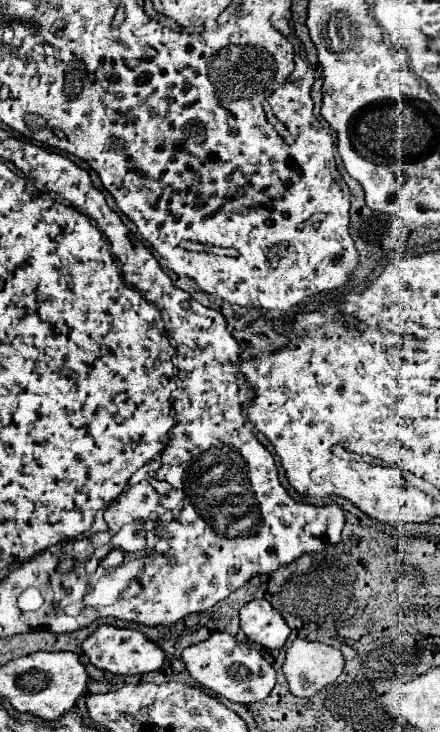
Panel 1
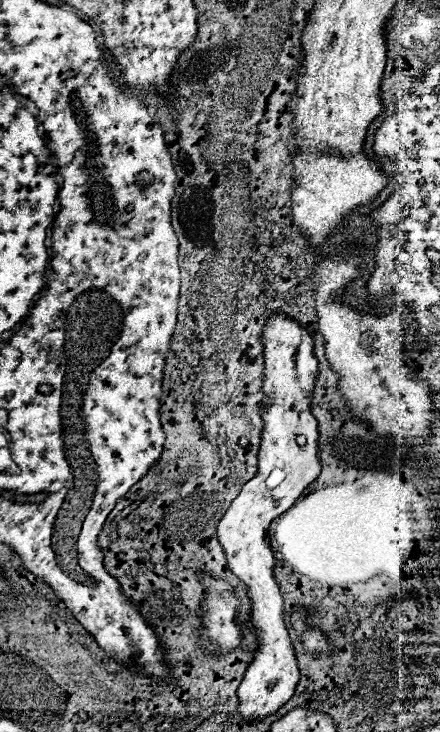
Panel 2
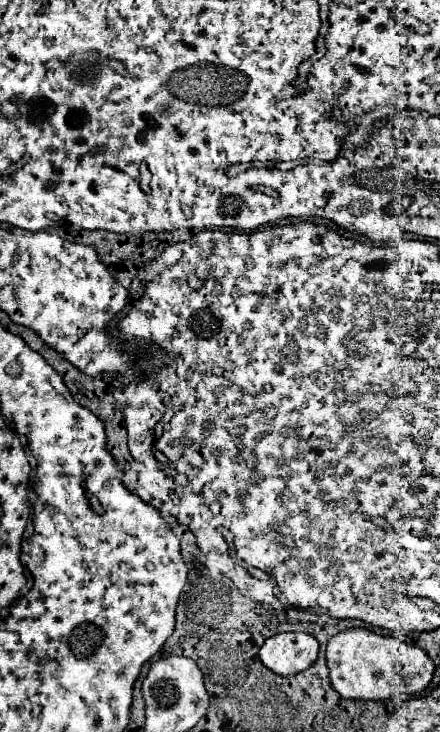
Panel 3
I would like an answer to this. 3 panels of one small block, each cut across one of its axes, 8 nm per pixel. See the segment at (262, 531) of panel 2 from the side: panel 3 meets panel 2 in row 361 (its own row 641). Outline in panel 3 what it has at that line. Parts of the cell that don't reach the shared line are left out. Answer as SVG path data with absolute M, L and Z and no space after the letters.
M306 632L276 634L264 642L258 656L272 672L290 676L306 670L316 660L318 642Z

